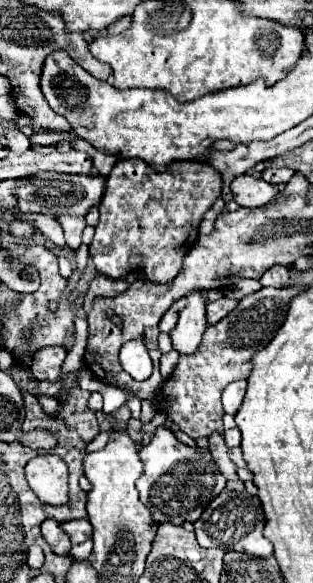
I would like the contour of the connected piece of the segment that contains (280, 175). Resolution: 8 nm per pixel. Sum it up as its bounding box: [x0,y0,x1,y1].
[263,167,293,183]

